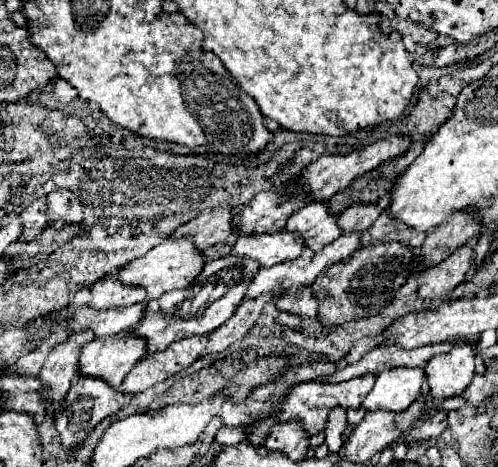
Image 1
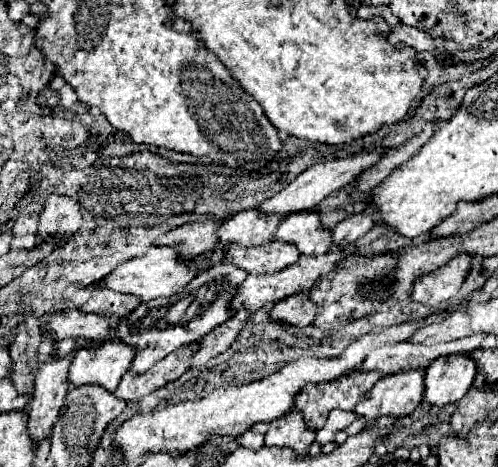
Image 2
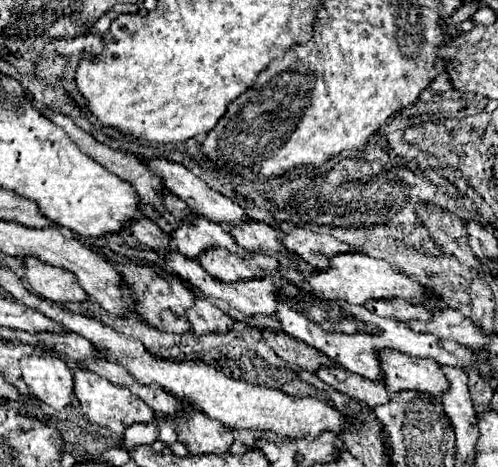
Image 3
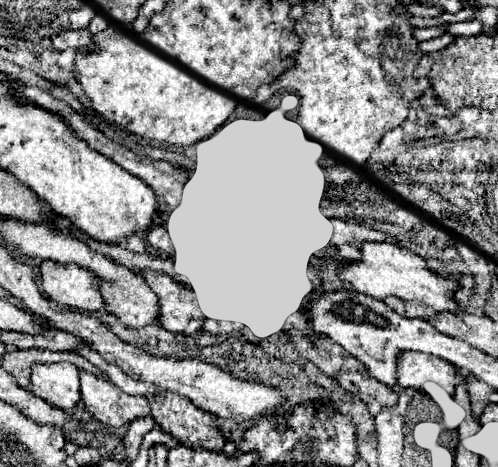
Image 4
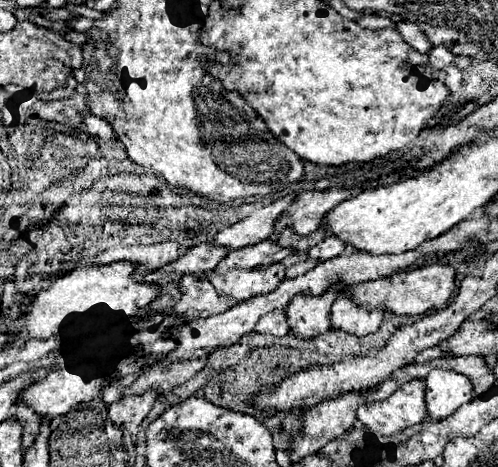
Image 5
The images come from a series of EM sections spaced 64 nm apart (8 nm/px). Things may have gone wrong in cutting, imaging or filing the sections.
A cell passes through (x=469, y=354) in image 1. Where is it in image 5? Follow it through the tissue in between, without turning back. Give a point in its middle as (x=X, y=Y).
(x=446, y=391)

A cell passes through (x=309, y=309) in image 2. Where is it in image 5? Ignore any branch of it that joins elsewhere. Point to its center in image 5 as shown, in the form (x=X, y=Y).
(x=277, y=324)

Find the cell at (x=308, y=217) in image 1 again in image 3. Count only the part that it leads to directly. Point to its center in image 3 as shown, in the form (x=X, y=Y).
(x=193, y=235)

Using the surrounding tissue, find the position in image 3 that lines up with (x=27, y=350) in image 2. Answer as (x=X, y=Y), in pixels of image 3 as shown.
(x=479, y=350)

